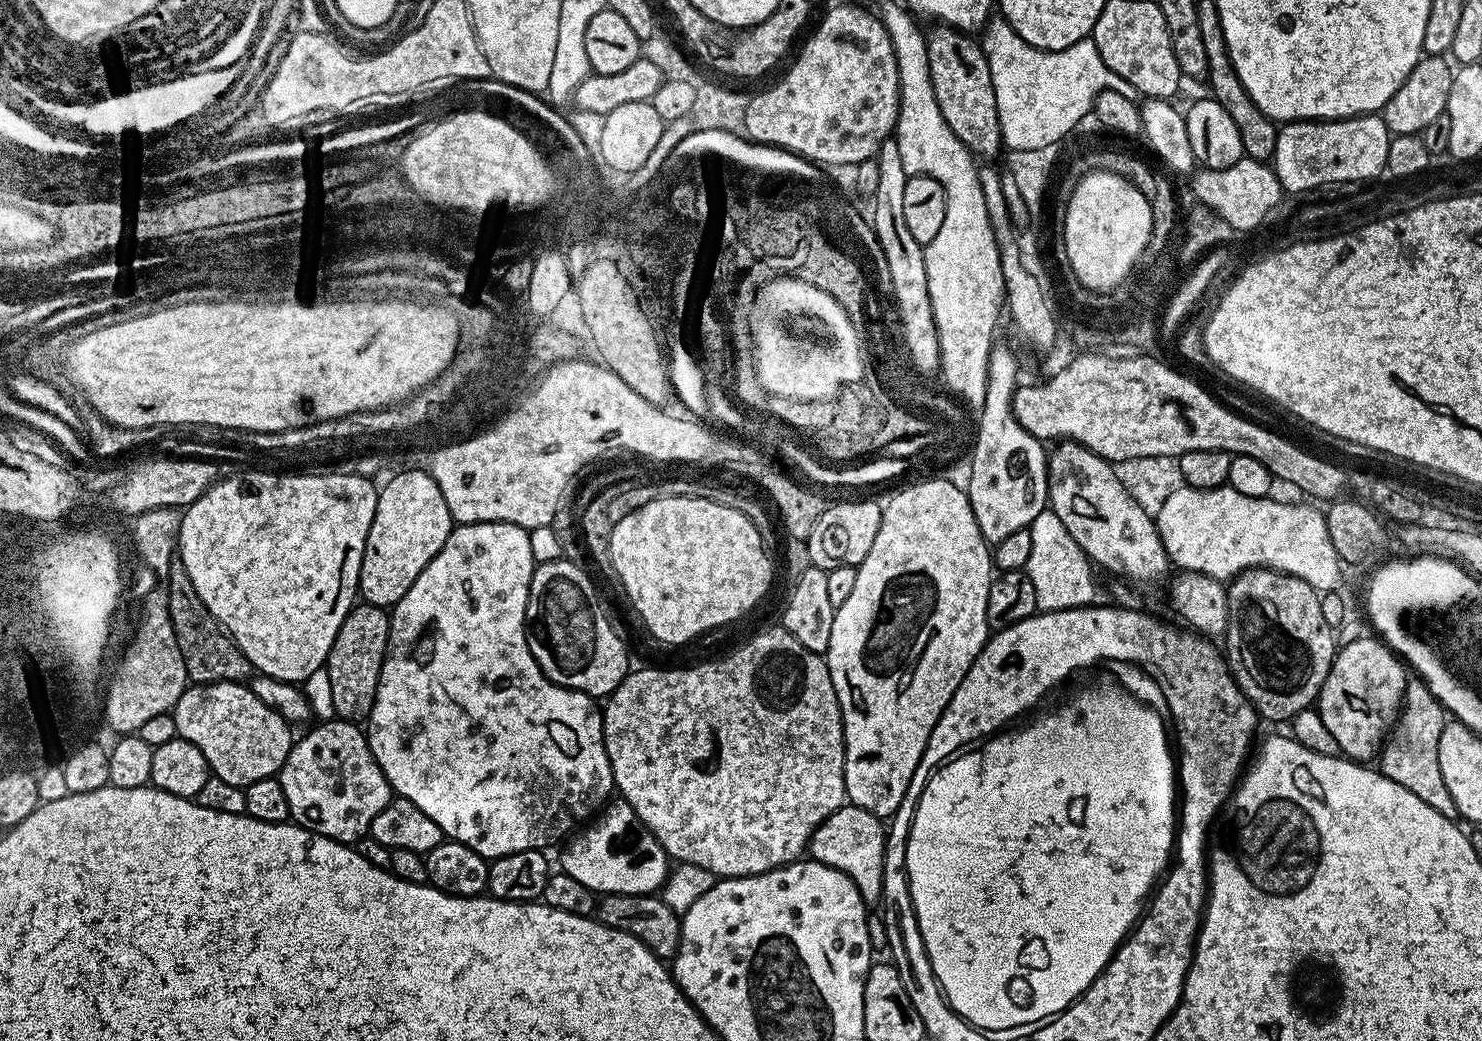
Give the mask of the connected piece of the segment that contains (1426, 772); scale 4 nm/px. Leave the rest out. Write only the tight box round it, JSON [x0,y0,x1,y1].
[1378,676,1458,820]

